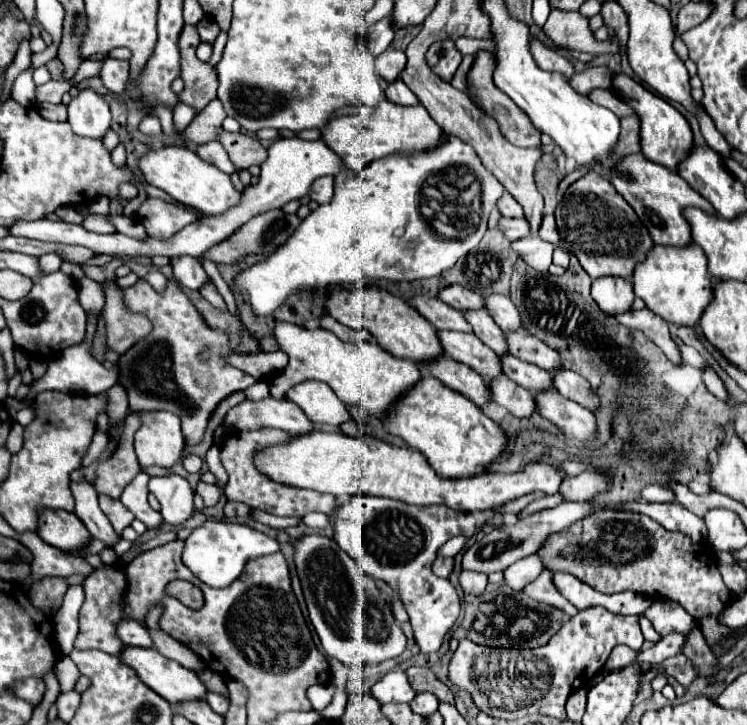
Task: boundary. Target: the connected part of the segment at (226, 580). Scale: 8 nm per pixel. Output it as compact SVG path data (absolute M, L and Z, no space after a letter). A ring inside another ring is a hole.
M207 520L199 528L191 532L191 536L185 540L183 548L183 564L205 584L213 588L225 588L231 582L239 578L243 572L243 566L249 558L265 556L279 552L279 542L265 536L263 532L257 532L245 524L229 524L221 520Z

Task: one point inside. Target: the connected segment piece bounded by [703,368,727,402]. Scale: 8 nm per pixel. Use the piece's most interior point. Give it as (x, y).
(712, 381)

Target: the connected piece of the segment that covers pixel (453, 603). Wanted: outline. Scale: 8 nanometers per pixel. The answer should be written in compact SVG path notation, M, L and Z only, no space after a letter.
M353 496L347 504L339 506L335 512L335 542L339 544L339 548L343 552L347 552L361 568L361 572L373 580L383 580L387 582L393 592L399 596L399 600L403 602L409 620L411 620L411 628L413 628L413 636L415 642L419 646L421 652L437 652L443 644L445 634L453 628L455 620L459 618L461 612L461 600L459 594L455 590L455 586L451 586L449 580L437 578L431 570L433 560L437 558L439 548L453 536L465 534L471 536L475 534L475 516L471 512L459 512L453 510L449 506L411 506L405 504L401 500L393 500L393 498L383 498L383 496Z

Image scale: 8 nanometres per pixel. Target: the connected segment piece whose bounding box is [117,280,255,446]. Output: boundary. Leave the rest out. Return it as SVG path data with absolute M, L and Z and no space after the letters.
M143 280L125 288L123 294L125 294L125 302L127 302L129 310L145 314L153 324L153 330L149 332L149 336L141 338L137 344L133 344L117 362L117 370L119 370L117 382L127 390L129 412L145 412L145 410L175 412L183 424L185 444L195 446L203 440L207 422L211 420L219 402L237 390L247 390L255 382L255 378L225 362L225 358L231 354L227 334L223 330L211 328L199 316L197 308L191 304L187 294L181 290L181 286L175 280L167 280L167 286L161 294L151 284L143 282Z

